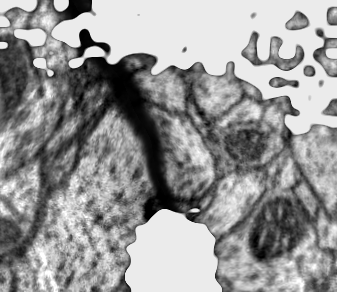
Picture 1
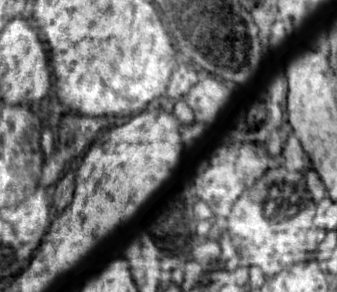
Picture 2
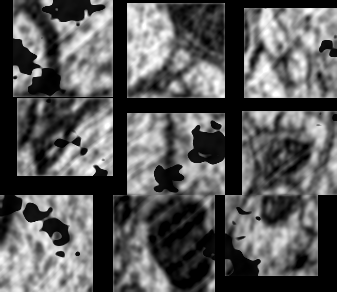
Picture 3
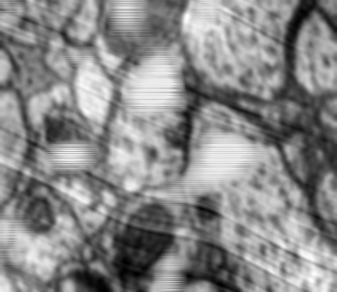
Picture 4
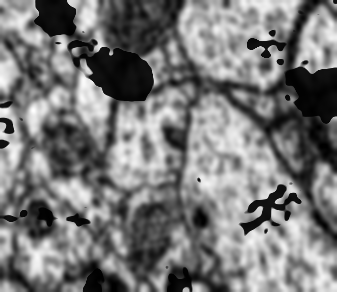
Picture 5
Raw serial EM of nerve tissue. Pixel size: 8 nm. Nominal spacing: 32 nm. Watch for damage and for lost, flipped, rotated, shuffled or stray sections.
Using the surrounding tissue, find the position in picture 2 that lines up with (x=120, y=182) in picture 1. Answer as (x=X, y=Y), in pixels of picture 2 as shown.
(x=118, y=202)

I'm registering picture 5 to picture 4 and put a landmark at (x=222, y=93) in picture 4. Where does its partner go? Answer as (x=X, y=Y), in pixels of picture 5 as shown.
(x=219, y=84)

